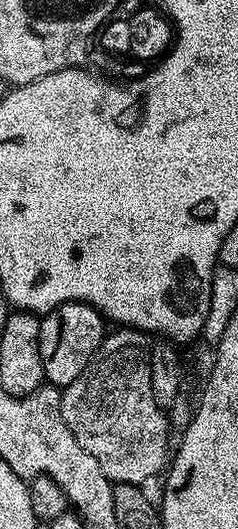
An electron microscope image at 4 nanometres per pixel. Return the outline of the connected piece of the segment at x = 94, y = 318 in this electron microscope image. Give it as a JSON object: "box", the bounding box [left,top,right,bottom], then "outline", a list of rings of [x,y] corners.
{"box":[39,301,106,387],"outline":[[[72,301],[44,314],[40,322],[39,359],[45,372],[45,381],[58,387],[75,383],[75,379],[83,375],[87,363],[93,358],[94,351],[101,346],[106,336],[105,318],[90,305],[85,305],[81,301]]]}

